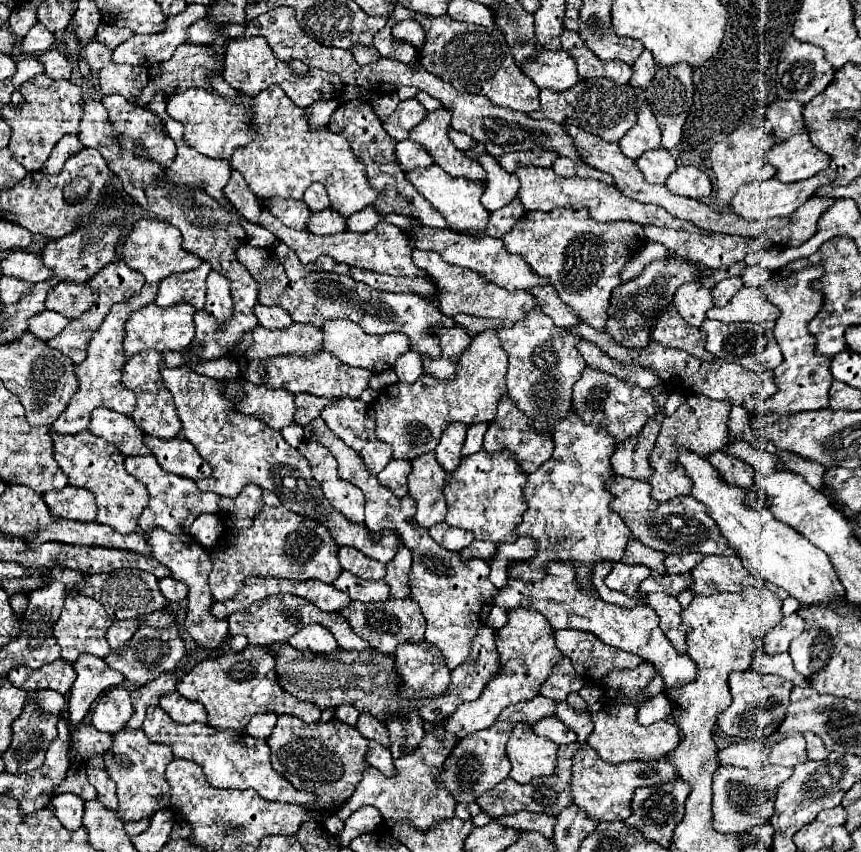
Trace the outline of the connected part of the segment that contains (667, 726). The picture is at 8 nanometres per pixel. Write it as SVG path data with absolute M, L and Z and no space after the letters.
M604 705L600 711L592 713L594 729L588 737L588 745L608 763L626 763L634 759L658 759L672 749L678 747L680 735L678 727L670 721L658 721L648 727L640 725L636 719L636 707L634 705Z

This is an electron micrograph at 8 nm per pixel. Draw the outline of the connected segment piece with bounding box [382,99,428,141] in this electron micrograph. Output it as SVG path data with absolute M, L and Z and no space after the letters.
M406 99L406 101L398 103L398 107L392 115L382 119L382 127L396 141L404 141L404 139L408 139L408 131L412 127L416 127L426 117L426 113L428 111L416 99Z

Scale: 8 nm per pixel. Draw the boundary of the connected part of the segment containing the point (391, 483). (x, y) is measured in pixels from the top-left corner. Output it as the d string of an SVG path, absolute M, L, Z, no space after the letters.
M392 459L380 473L378 481L384 485L388 491L392 491L396 497L404 497L408 493L408 475L410 475L410 461L398 461Z

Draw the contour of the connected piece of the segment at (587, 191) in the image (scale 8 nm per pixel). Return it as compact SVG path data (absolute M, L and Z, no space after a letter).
M520 167L516 171L516 177L520 179L520 191L518 191L518 199L522 201L522 205L528 211L552 211L558 207L576 207L582 209L586 207L592 215L592 219L596 221L634 221L640 225L658 225L658 227L674 227L674 229L686 229L690 231L698 231L692 223L676 219L672 215L668 215L662 207L656 205L642 205L634 199L624 197L616 187L600 183L596 179L580 179L580 177L558 177L550 167L542 169L542 167Z

